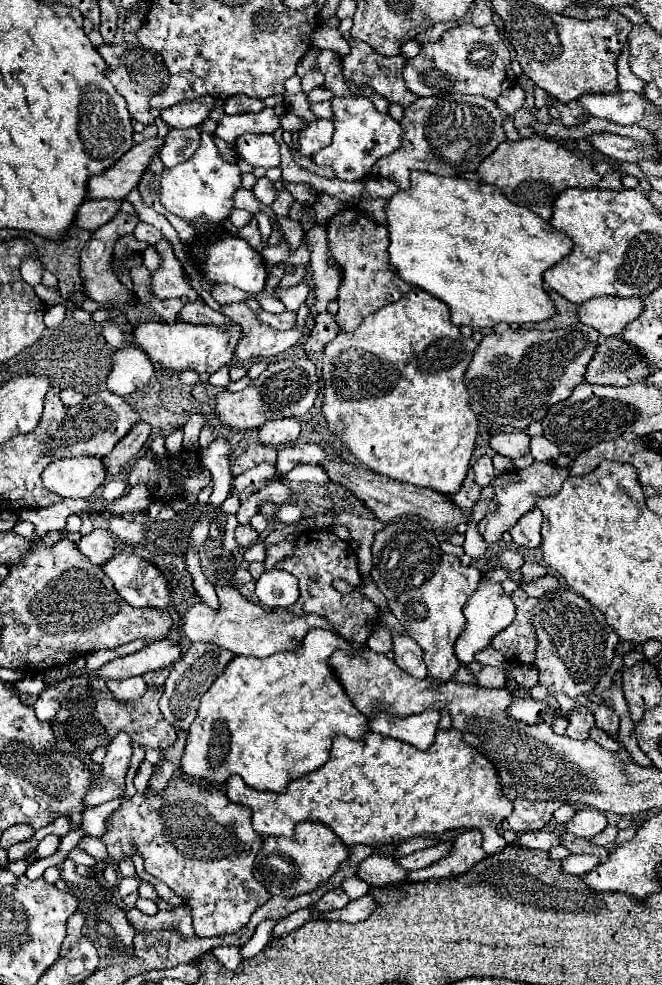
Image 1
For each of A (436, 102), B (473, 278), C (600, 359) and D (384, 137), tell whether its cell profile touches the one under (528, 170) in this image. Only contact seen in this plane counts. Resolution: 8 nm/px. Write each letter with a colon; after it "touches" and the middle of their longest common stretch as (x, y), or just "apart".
A: touches (489, 155)
B: touches (513, 202)
C: apart
D: apart

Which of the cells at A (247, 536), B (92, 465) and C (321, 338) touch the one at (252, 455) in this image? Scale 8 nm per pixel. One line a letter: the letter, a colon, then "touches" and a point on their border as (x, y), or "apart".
A: apart
B: apart
C: apart

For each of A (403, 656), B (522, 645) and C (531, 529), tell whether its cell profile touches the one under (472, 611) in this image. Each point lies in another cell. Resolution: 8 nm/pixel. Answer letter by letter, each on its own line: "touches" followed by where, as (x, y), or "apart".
A: apart
B: touches (510, 623)
C: apart

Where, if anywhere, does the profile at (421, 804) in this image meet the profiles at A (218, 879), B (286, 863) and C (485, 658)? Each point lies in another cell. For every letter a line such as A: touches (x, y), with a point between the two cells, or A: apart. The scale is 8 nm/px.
A: touches (250, 814)
B: touches (315, 821)
C: apart

